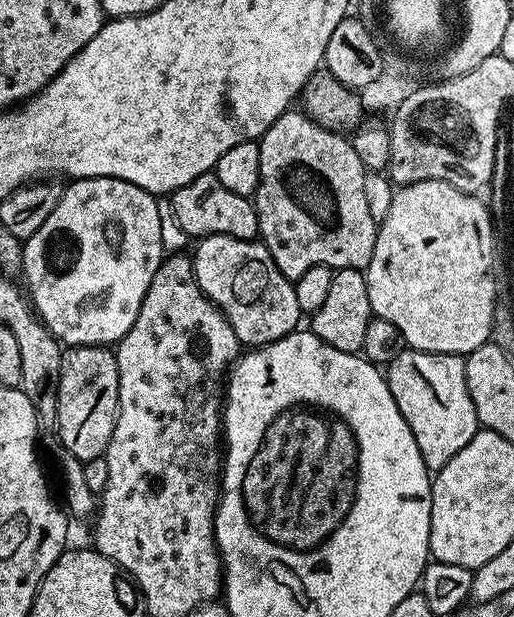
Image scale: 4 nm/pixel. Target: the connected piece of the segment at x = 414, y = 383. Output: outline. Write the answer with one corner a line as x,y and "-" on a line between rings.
401,348
393,361
386,366
386,380
390,387
390,395
394,395
394,403
398,403
398,411
402,411
402,419
410,427
416,437
418,451
422,451
422,459
429,471
438,471
474,439
478,428
474,403
466,387
466,371
464,357
454,353
423,353
420,349

